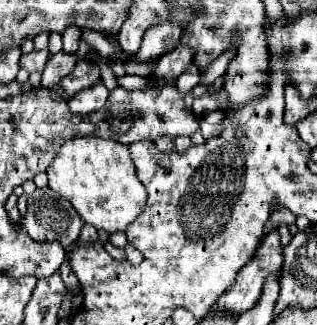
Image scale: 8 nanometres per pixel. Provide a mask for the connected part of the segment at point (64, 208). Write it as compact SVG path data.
M48 186L36 188L28 196L28 210L24 218L24 230L30 238L38 242L58 240L66 248L78 240L84 226L72 204L60 198Z

